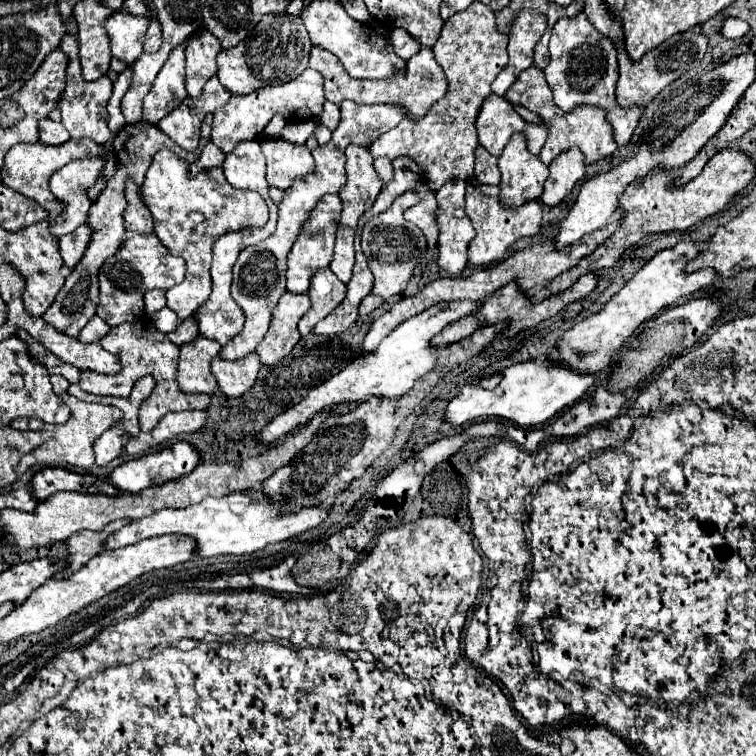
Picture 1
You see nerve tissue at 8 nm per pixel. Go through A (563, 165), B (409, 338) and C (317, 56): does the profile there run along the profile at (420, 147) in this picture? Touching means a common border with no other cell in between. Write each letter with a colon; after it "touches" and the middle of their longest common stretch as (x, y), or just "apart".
A: apart
B: apart
C: touches (444, 94)

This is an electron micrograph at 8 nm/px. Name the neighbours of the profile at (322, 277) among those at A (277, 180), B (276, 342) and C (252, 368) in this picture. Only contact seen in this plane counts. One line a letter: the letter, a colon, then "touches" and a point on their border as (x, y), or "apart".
A: apart
B: touches (303, 315)
C: apart

